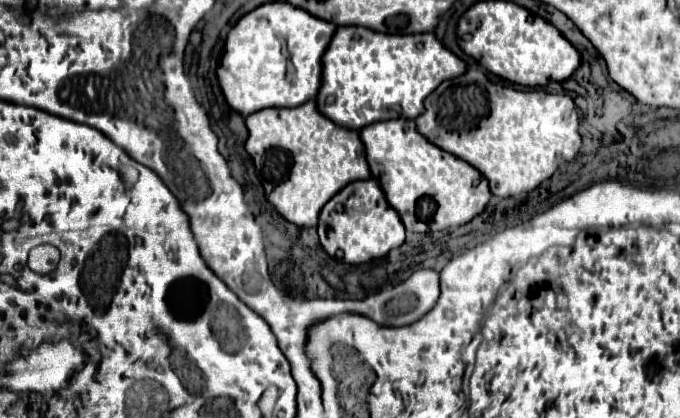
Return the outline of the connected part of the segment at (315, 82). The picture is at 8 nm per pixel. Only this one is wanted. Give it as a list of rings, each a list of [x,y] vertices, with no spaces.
[[[269,2],[239,18],[237,24],[227,34],[225,54],[217,68],[219,88],[227,104],[235,112],[249,116],[263,108],[295,108],[315,98],[321,84],[321,56],[333,32],[335,32],[333,24],[313,18],[309,16],[309,12],[299,10],[287,2]]]

